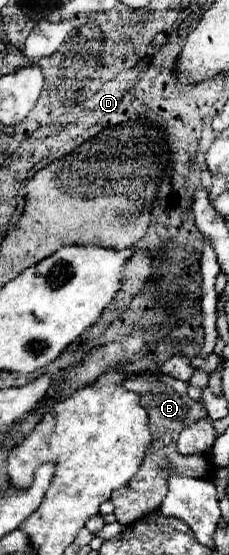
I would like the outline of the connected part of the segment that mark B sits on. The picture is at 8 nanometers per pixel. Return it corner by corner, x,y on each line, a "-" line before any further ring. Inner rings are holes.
145,371
145,373
137,373
135,377
127,377
123,381
123,387
141,397
141,405
145,407
145,411
149,415
149,429
153,435
153,441
145,453
145,459
139,467
139,473
123,489
115,489
115,493
111,495
117,521
123,527
127,527
133,521
151,513
153,509
159,509
159,505
167,493
167,471
165,471
165,467
167,469
171,467
175,473
187,475
187,477
209,477
213,471
213,465
205,455
181,455
175,449
175,439
181,433
181,429
187,423
195,423
195,421
207,417
205,407
187,395
187,385
183,381
169,377
169,375
163,375
163,373

